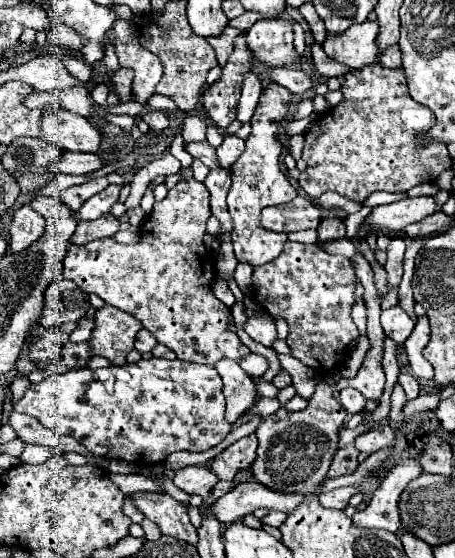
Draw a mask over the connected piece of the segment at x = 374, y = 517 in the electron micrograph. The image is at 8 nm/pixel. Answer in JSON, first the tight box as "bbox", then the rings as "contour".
{"bbox":[352,459,422,533],"contour":[[[408,459],[400,465],[396,465],[388,475],[382,479],[380,487],[374,491],[370,503],[364,511],[356,511],[352,517],[352,523],[356,527],[366,529],[386,529],[396,533],[400,527],[400,515],[398,515],[398,497],[402,489],[422,473],[422,467],[418,459]]]}

